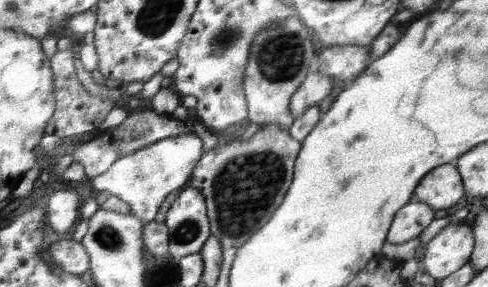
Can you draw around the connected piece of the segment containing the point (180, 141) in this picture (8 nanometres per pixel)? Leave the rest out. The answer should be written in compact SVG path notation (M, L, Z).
M196 134L164 136L163 140L155 141L135 153L121 157L111 168L99 177L93 178L93 189L96 194L109 192L121 197L131 207L131 213L137 215L144 223L151 222L169 192L187 184L191 172L203 157L203 142Z

